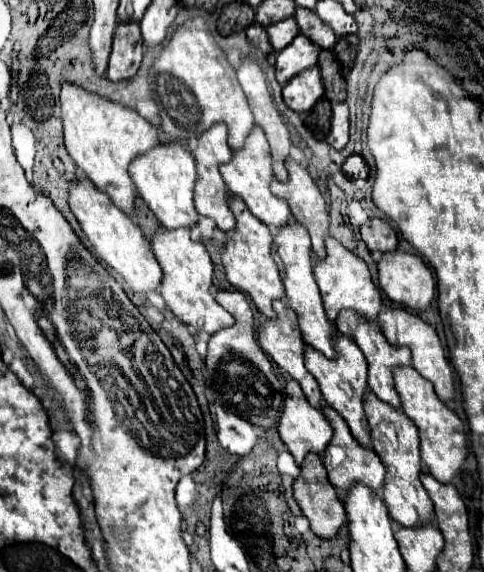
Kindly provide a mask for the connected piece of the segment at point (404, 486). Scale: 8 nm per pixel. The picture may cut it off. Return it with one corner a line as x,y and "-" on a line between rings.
372,392
366,394
364,412
372,430
372,448
380,456
386,466
386,480
384,480
384,502
392,520
406,528
422,528
434,522
434,504
428,498
420,474
422,474
422,458
420,458
420,436
418,428
402,414
400,410
380,402

